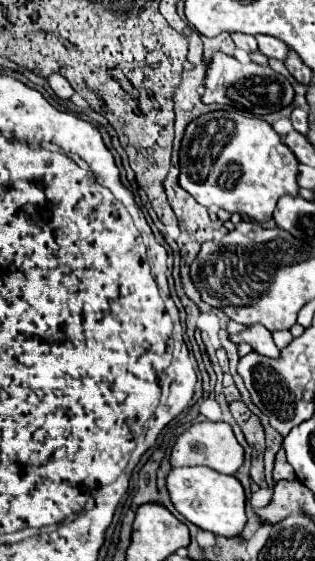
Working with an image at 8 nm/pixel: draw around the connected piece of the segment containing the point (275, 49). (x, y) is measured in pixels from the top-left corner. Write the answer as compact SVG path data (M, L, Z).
M259 34L255 36L257 42L259 42L259 50L269 56L269 58L279 58L279 60L285 60L287 58L287 52L291 50L285 42L279 42L277 38L273 36L265 36L265 34Z

